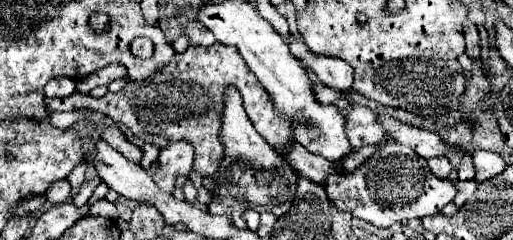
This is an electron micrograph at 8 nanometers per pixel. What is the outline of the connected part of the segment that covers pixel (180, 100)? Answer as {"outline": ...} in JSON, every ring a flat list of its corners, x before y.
{"outline":[[215,42,213,46,189,46,185,52,175,54,169,66,163,66,153,78,145,78,143,82,129,80,123,90,107,92,103,98,93,98,83,92,75,92,67,98,47,98,47,106,53,112,67,112,79,108,91,108,109,116,115,122,121,122,133,136,143,142,155,144,157,148,165,148,171,142,185,140,195,150,193,170,203,178,217,180,217,170,221,166,221,158,225,148,221,146,221,118,223,118,223,94,233,86,243,98,243,108,257,128,257,132,267,140,267,144,281,156,289,152,289,148,297,142,293,138,293,126,289,118,277,114,269,94,247,68,241,54,237,54,235,46,225,46]]}

